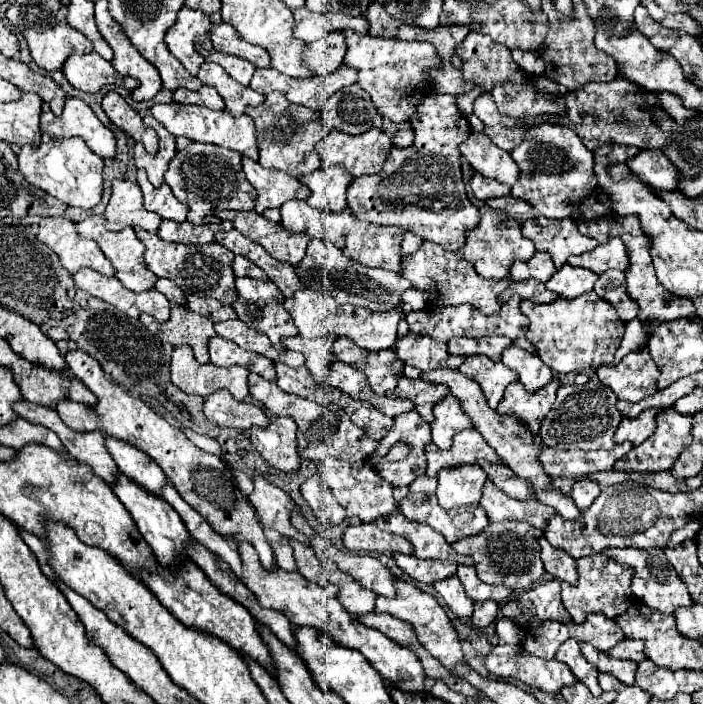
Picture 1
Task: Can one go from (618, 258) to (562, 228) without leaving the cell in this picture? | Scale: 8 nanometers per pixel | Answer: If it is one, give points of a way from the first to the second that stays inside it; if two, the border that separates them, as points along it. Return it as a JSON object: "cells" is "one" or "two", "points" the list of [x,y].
{"cells":"two","points":[[567,262],[567,259],[572,256],[583,255],[583,253],[592,251],[598,244]]}

